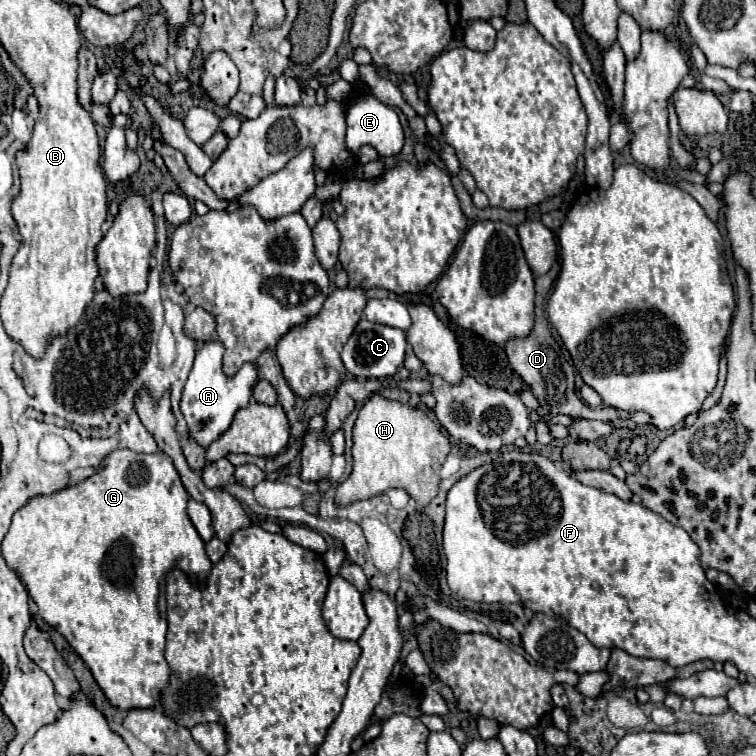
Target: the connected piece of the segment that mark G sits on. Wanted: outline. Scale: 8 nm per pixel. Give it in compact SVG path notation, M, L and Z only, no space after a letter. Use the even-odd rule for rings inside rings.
M116 449L108 453L96 473L82 483L52 495L34 497L14 515L12 527L2 541L4 559L26 583L42 621L64 635L70 647L90 667L108 701L118 709L152 709L158 703L160 691L168 685L170 667L164 659L168 627L164 597L166 573L182 569L202 583L212 567L204 551L204 541L186 513L188 499L180 475L166 453L146 455ZM132 553L136 557L134 575L128 573Z

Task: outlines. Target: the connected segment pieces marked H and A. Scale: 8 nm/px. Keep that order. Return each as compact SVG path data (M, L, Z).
M374 393L354 425L354 469L350 477L336 489L336 505L370 499L392 487L402 487L418 503L428 505L438 493L440 467L450 453L450 441L442 435L440 427L426 409L412 407L400 399L386 399Z
M206 341L198 345L196 349L196 361L188 375L180 409L188 421L190 437L198 441L202 447L208 447L228 425L232 423L232 417L236 409L242 409L252 399L252 389L258 383L258 363L244 363L236 375L228 377L222 369L222 355L224 345L220 341Z

